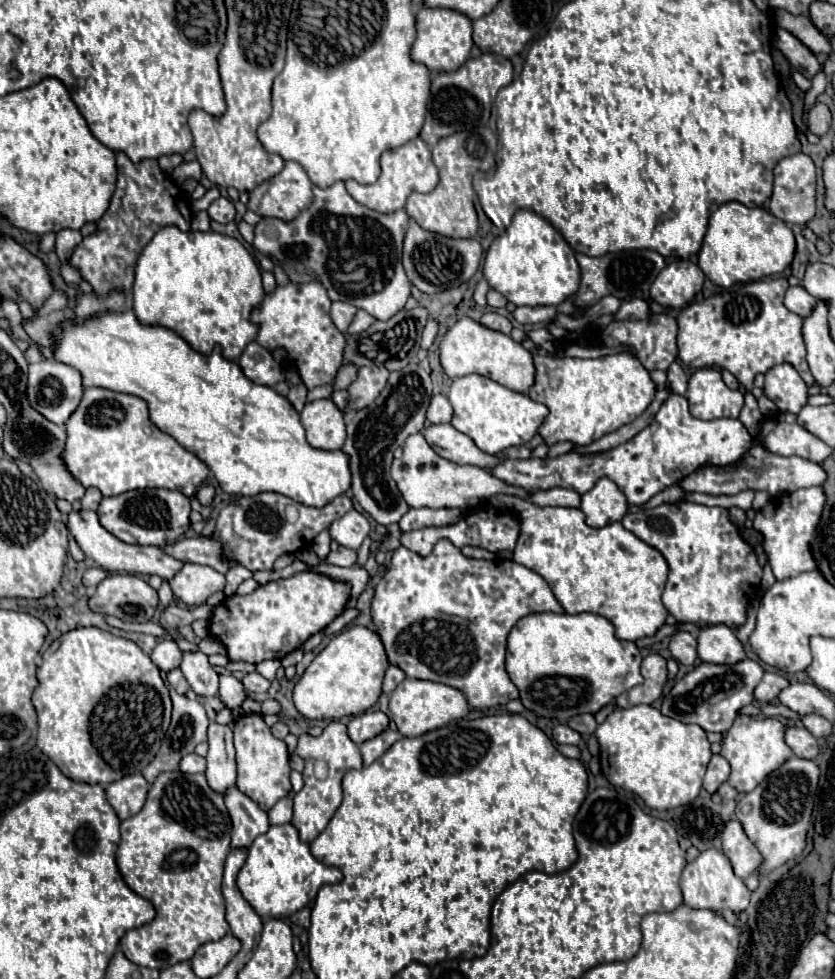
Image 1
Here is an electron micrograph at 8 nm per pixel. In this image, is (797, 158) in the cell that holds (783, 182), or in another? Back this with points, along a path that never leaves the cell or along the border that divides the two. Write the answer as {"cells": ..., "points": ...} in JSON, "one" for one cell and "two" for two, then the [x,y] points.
{"cells":"one","points":[[791,170]]}

